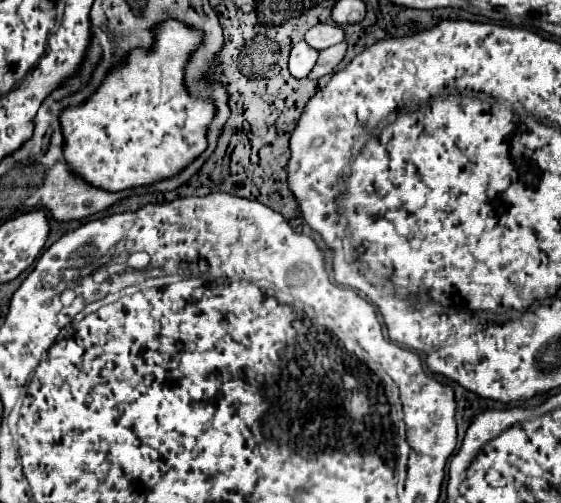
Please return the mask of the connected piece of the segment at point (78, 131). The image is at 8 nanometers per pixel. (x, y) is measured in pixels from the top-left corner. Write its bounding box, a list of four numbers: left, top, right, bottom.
[63,21,215,191]

